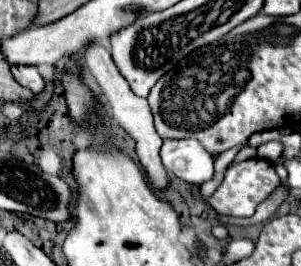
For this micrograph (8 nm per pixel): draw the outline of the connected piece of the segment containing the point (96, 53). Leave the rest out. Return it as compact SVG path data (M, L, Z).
M94 43L94 45L86 47L82 51L82 57L84 57L84 63L86 63L88 71L98 81L98 85L100 85L100 89L102 89L102 93L104 93L110 109L112 109L114 121L134 137L134 141L136 141L136 153L140 157L142 167L150 175L150 183L156 189L164 189L168 185L168 179L166 179L166 171L164 171L160 155L158 155L158 151L162 147L162 139L158 137L158 133L156 133L156 129L152 125L152 113L148 109L148 101L142 99L142 97L138 97L138 95L134 95L134 91L130 91L130 85L126 83L126 79L118 71L118 67L114 67L114 59L110 59L110 51L106 49L104 43Z

